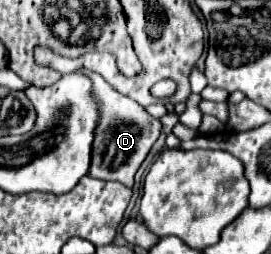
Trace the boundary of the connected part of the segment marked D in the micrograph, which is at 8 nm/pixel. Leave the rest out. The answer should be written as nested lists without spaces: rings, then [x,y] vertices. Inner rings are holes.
[[[85,72],[85,74],[93,80],[93,96],[97,96],[97,100],[101,100],[101,120],[97,120],[89,176],[101,178],[101,180],[117,180],[131,188],[135,172],[139,170],[141,162],[145,160],[151,146],[155,144],[155,140],[161,134],[161,122],[157,118],[153,118],[135,100],[113,90],[97,74],[93,74],[93,72],[91,74]]]

